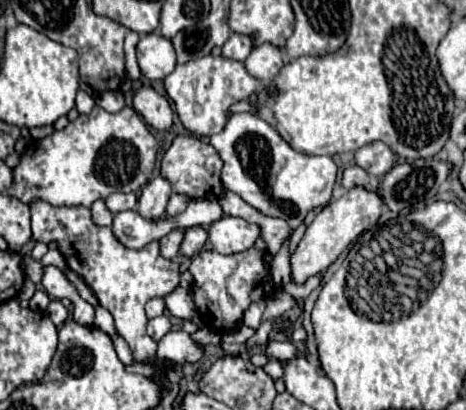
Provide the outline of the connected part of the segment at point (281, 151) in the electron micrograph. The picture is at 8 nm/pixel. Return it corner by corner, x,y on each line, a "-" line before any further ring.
232,114
226,128
210,138
210,144
224,162
220,174
224,188
238,194
264,216
282,218
292,228
298,228
310,210
326,206
332,198
338,172
334,160
330,156
296,152
272,124
256,114

